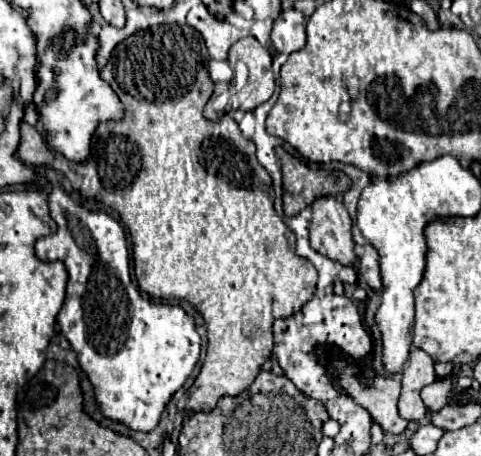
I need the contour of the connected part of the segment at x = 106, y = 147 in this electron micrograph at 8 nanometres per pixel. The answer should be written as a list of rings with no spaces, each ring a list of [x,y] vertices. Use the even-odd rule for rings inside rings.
[[[162,24],[162,26],[152,26],[148,30],[140,30],[140,32],[132,34],[132,38],[126,38],[124,42],[120,42],[114,48],[112,58],[100,70],[100,78],[104,82],[108,82],[110,88],[120,96],[120,100],[124,104],[124,118],[122,120],[108,120],[106,124],[98,126],[98,130],[92,136],[90,158],[84,164],[72,164],[66,158],[54,154],[48,148],[46,140],[36,132],[36,128],[26,124],[26,122],[22,122],[22,126],[20,126],[22,138],[20,138],[20,146],[18,146],[16,156],[26,164],[50,166],[50,168],[62,172],[70,180],[72,188],[78,190],[82,196],[94,196],[94,198],[100,196],[100,202],[104,206],[116,210],[122,218],[122,224],[126,224],[126,228],[129,230],[131,251],[132,256],[134,256],[134,274],[136,274],[136,280],[138,280],[138,286],[154,298],[186,298],[190,304],[196,306],[196,310],[202,314],[202,318],[206,322],[206,328],[208,328],[208,350],[206,350],[206,360],[202,364],[202,370],[200,370],[198,378],[194,380],[194,386],[190,386],[186,390],[186,398],[184,398],[184,402],[178,402],[178,406],[180,408],[190,408],[190,410],[196,410],[196,412],[198,410],[200,412],[210,412],[222,396],[238,396],[240,392],[244,392],[256,380],[262,364],[272,354],[272,322],[276,318],[296,314],[312,298],[312,294],[316,290],[316,268],[312,266],[312,262],[308,262],[306,258],[296,254],[296,236],[292,234],[292,230],[288,230],[288,226],[282,222],[282,218],[274,210],[272,180],[270,180],[268,172],[258,164],[254,144],[242,136],[238,124],[232,120],[230,115],[226,114],[224,118],[212,122],[212,120],[204,118],[204,114],[202,114],[208,98],[214,92],[214,82],[208,76],[208,52],[206,52],[206,46],[204,46],[204,38],[198,30],[194,30],[190,26],[180,26],[180,24]]]

